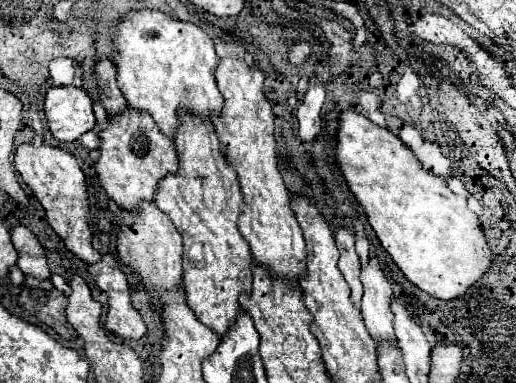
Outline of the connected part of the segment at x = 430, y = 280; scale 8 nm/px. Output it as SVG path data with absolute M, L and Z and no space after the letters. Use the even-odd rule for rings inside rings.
M341 112L339 128L335 136L335 158L341 174L347 180L351 194L357 198L361 208L367 214L371 228L375 230L381 246L393 258L393 262L401 268L409 282L427 292L433 298L451 300L465 294L469 286L473 286L489 268L493 260L493 252L487 246L487 240L481 232L481 224L477 214L473 214L467 206L465 196L459 196L447 188L445 178L439 178L421 168L413 152L387 128L375 126L369 118L357 112Z

